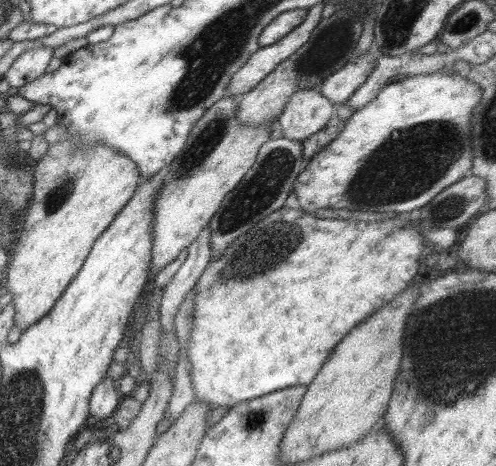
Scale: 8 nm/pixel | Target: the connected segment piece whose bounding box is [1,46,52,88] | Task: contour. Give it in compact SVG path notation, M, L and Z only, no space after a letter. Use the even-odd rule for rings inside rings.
M49 46L23 50L11 62L1 78L5 79L11 88L19 88L41 76L45 72L51 57L52 48L49 48Z

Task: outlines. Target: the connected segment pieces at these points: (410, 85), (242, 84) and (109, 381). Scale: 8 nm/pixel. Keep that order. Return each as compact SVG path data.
M450 66L429 74L409 75L384 85L373 100L352 112L334 140L305 161L306 168L304 166L298 173L292 187L300 210L308 214L321 208L369 210L405 216L409 210L421 208L445 187L471 174L469 119L479 99L479 86L461 77Z
M321 1L309 7L305 20L299 26L295 26L289 34L283 36L281 40L277 40L269 46L258 47L256 52L245 61L245 64L231 76L227 87L225 87L225 93L231 94L231 96L240 96L249 92L281 61L305 44L320 21L323 5L324 1Z
M111 377L103 378L91 391L88 402L90 416L98 421L111 417L121 401L117 393L117 383Z

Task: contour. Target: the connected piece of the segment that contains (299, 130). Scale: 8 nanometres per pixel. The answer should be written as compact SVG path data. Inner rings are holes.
M299 88L283 106L276 124L281 128L283 139L302 142L321 130L333 114L335 105L323 94L313 88Z

